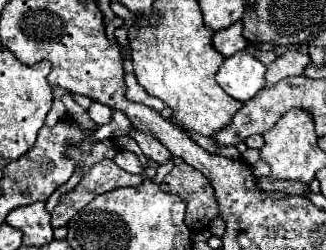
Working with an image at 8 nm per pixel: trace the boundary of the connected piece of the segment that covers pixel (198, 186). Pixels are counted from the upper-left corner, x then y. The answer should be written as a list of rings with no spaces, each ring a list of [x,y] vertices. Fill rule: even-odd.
[[[176,165],[160,187],[186,201],[186,225],[192,231],[200,231],[218,215],[218,203],[210,181],[190,165]]]

